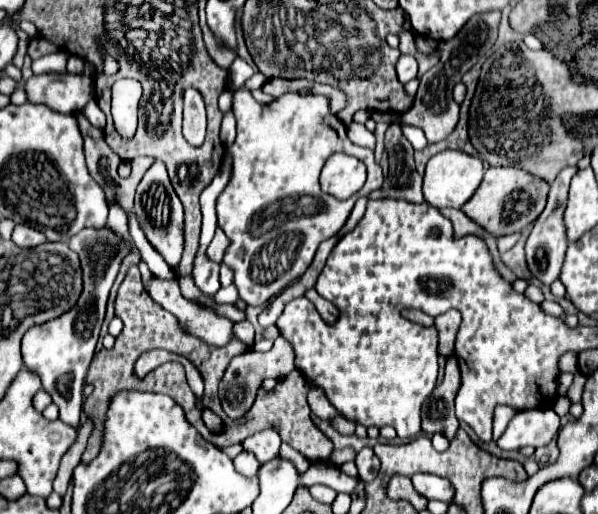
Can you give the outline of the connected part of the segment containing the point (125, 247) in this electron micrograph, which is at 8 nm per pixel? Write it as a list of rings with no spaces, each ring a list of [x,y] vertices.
[[[103,226],[103,228],[81,230],[69,240],[69,248],[75,250],[81,260],[83,292],[77,304],[71,310],[67,310],[67,314],[61,314],[59,318],[49,320],[41,326],[29,328],[23,338],[21,352],[25,366],[41,376],[43,388],[51,394],[53,402],[59,406],[59,418],[65,424],[77,428],[82,415],[83,380],[95,354],[99,330],[105,318],[109,290],[117,278],[123,258],[131,252],[131,242],[123,240],[119,234]]]

